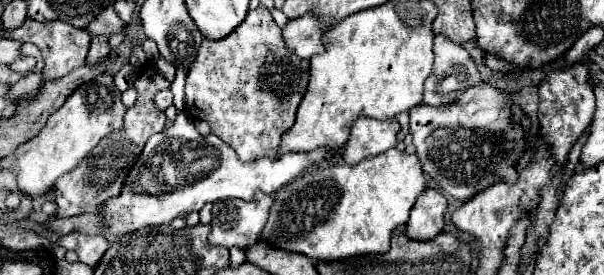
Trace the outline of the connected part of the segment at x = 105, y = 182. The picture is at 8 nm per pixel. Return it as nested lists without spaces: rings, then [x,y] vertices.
[[[148,65],[140,71],[138,79],[134,81],[134,89],[138,93],[138,99],[126,111],[122,129],[106,135],[98,143],[98,149],[94,149],[94,153],[90,153],[90,157],[86,157],[86,161],[78,169],[74,169],[58,179],[58,185],[54,187],[56,189],[56,205],[58,205],[56,217],[64,219],[64,217],[74,217],[74,215],[96,211],[98,205],[102,201],[106,201],[106,197],[114,197],[114,193],[120,193],[122,181],[126,179],[130,165],[134,165],[136,157],[142,153],[146,141],[154,133],[160,133],[164,129],[166,115],[156,109],[154,95],[162,89],[168,89],[168,87],[170,87],[170,81],[166,81],[166,77],[154,65]]]

